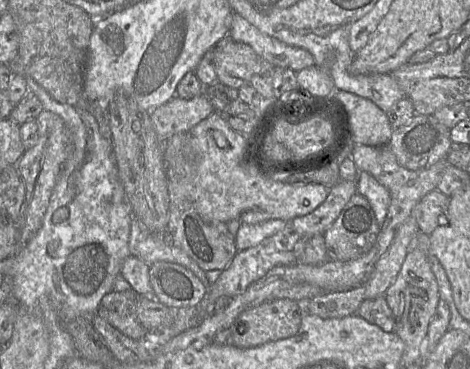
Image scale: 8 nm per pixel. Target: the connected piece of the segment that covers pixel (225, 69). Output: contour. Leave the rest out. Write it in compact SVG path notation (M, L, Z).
M227 35L211 51L219 83L234 89L249 84L260 58L249 45Z

